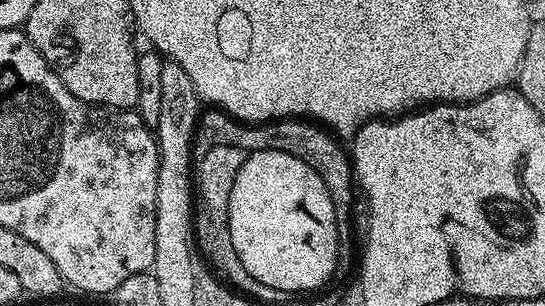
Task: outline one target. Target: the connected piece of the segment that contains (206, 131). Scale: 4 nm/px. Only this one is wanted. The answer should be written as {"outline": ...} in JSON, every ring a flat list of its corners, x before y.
{"outline":[[205,109,200,112,197,121,196,135,193,138,193,150,197,153,205,152,219,145,235,146,243,152,278,151,291,153,291,157,299,157,327,185,331,193,331,201,335,205,335,221,337,222,337,238,345,241,351,235,351,220,353,217,353,197,355,194,355,176,350,156,337,144,338,136,330,133,324,126,313,121,306,121,301,117,290,117,263,123,247,123,234,119,223,109]]}

